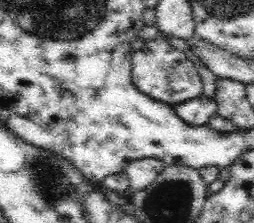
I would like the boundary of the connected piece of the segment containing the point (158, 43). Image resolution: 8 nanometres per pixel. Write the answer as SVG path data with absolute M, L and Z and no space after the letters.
M159 36L145 41L139 50L132 53L131 80L139 92L170 106L199 98L203 94L202 80L194 63L186 57L186 53Z

